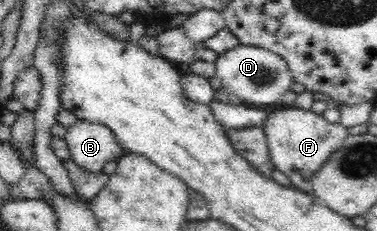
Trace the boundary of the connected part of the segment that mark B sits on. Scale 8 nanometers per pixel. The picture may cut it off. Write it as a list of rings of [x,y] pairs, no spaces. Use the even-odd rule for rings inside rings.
[[[77,120],[66,129],[64,140],[70,159],[88,173],[101,173],[106,163],[123,156],[111,130],[98,123]]]

